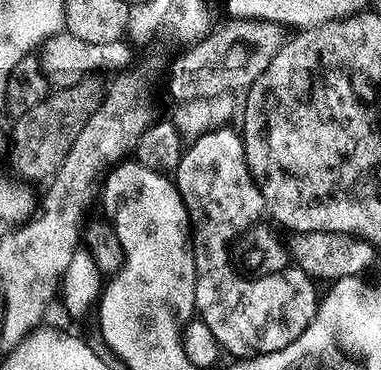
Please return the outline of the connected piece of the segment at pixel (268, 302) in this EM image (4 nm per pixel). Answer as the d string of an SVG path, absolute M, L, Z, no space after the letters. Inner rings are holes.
M219 126L202 134L191 141L190 147L180 159L180 166L174 173L174 183L180 191L182 202L188 211L188 223L193 229L205 224L204 232L195 233L194 251L196 260L196 298L194 307L197 308L199 319L214 334L214 338L225 348L232 348L235 344L241 344L244 348L253 348L252 352L277 352L294 338L306 330L318 316L318 299L316 300L317 281L299 270L285 270L283 272L269 272L256 274L249 278L247 275L239 276L232 268L224 265L224 256L228 252L227 244L231 236L244 232L255 220L266 216L264 195L260 192L257 180L252 176L248 168L246 154L244 153L244 141L229 126Z

